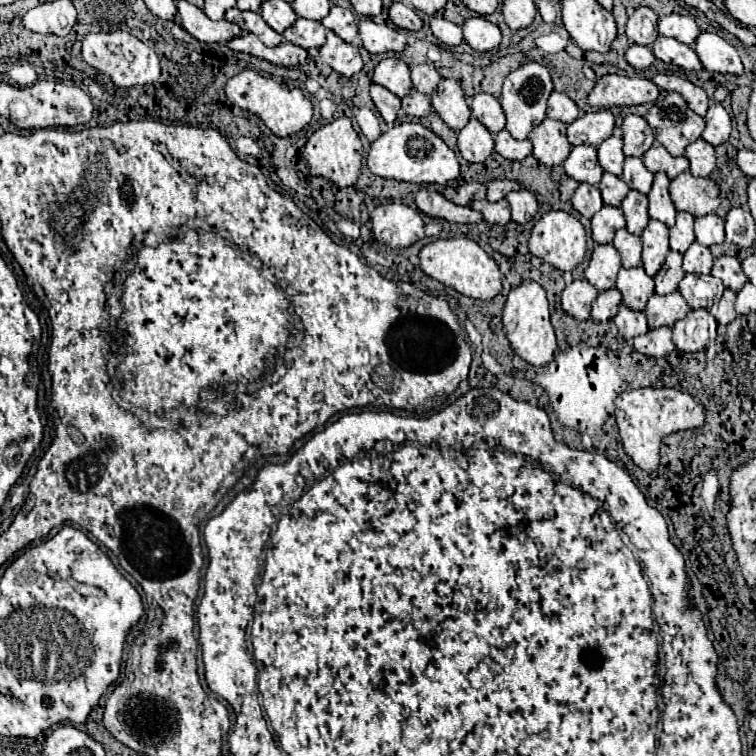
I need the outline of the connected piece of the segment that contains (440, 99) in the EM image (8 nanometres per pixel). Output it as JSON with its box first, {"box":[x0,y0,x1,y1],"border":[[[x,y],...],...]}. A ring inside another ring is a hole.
{"box":[431,79,471,131],"border":[[[441,79],[439,81],[435,93],[431,95],[431,105],[433,105],[435,113],[453,131],[461,131],[471,117],[463,89],[455,83],[455,79]]]}

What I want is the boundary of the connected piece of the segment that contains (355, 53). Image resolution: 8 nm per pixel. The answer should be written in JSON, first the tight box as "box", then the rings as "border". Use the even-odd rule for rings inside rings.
{"box":[319,31,363,77],"border":[[[327,31],[327,43],[319,49],[321,61],[343,77],[353,77],[363,69],[363,59],[355,45],[343,43],[333,31]]]}

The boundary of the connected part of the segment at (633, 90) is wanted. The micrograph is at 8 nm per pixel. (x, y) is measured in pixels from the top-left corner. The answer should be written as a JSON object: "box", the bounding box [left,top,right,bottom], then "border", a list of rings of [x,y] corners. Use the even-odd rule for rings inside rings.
{"box":[587,75,659,107],"border":[[[605,75],[597,81],[593,91],[587,95],[587,103],[593,107],[629,107],[651,103],[659,97],[659,87],[643,77]]]}

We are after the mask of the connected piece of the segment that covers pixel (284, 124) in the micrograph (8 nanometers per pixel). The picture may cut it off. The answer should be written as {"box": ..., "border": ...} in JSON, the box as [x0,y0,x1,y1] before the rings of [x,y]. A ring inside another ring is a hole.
{"box":[225,71,313,137],"border":[[[241,71],[239,75],[231,77],[225,85],[225,93],[231,103],[257,115],[277,137],[289,137],[289,135],[301,131],[313,117],[313,105],[303,95],[301,89],[297,89],[293,85],[277,83],[273,79],[265,79],[255,71]]]}

